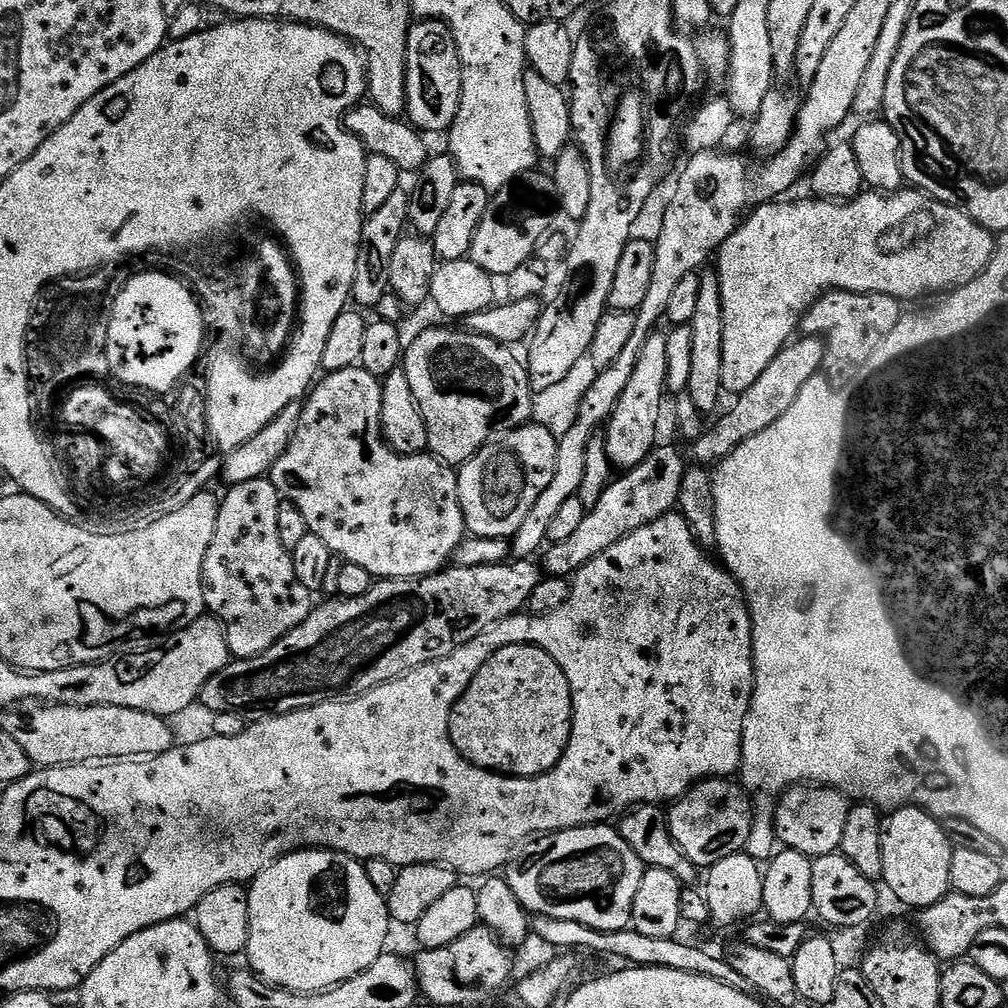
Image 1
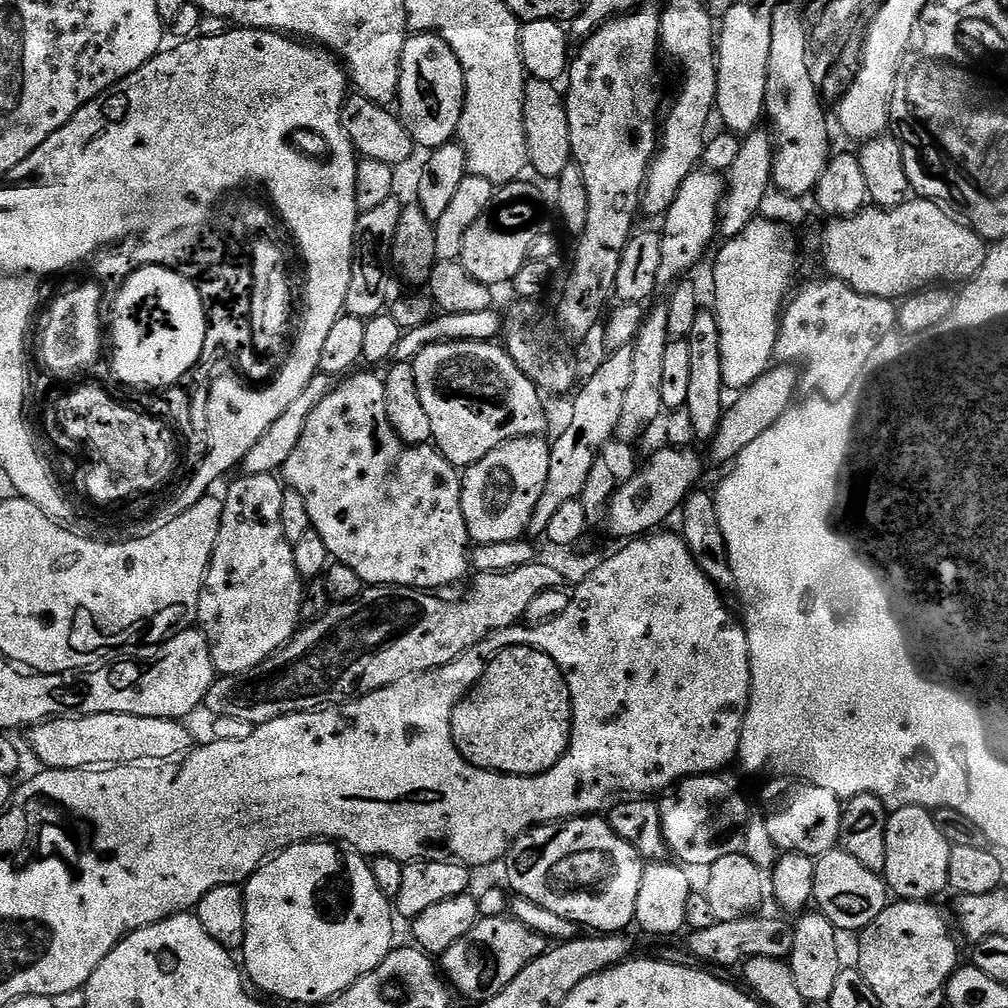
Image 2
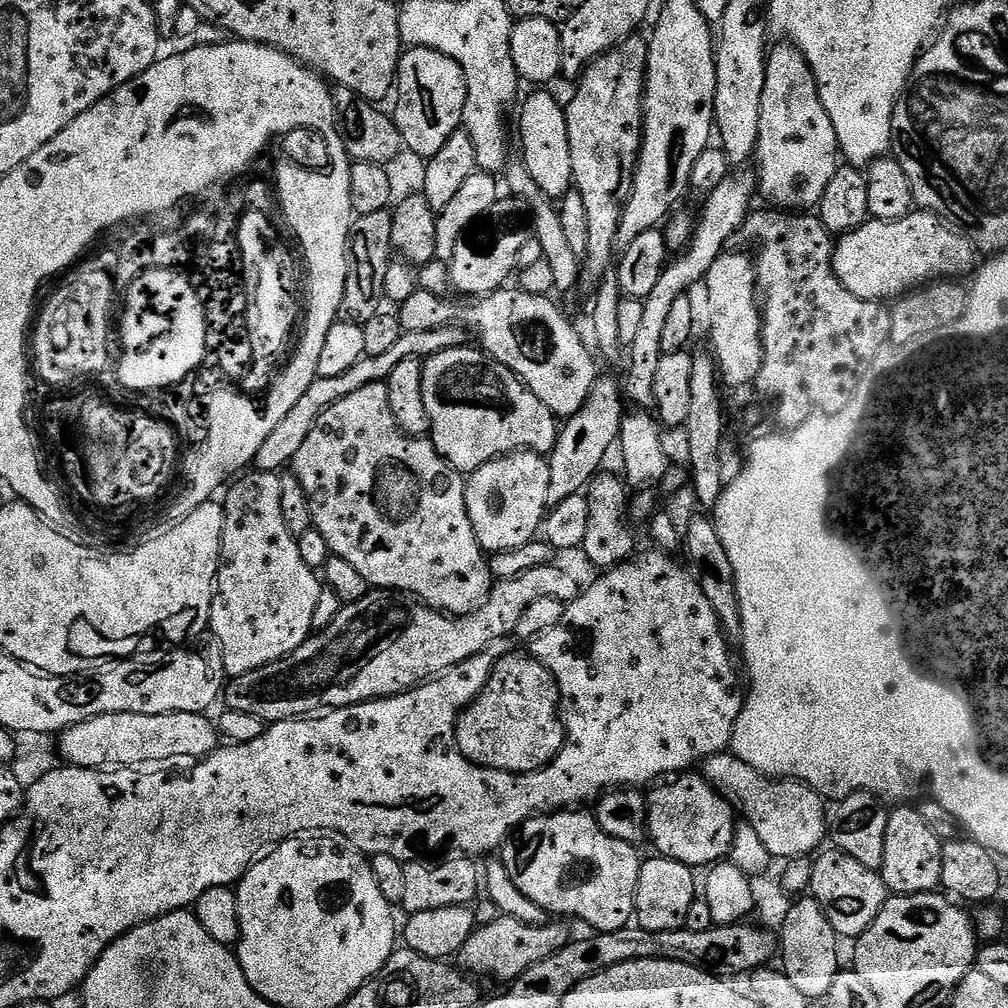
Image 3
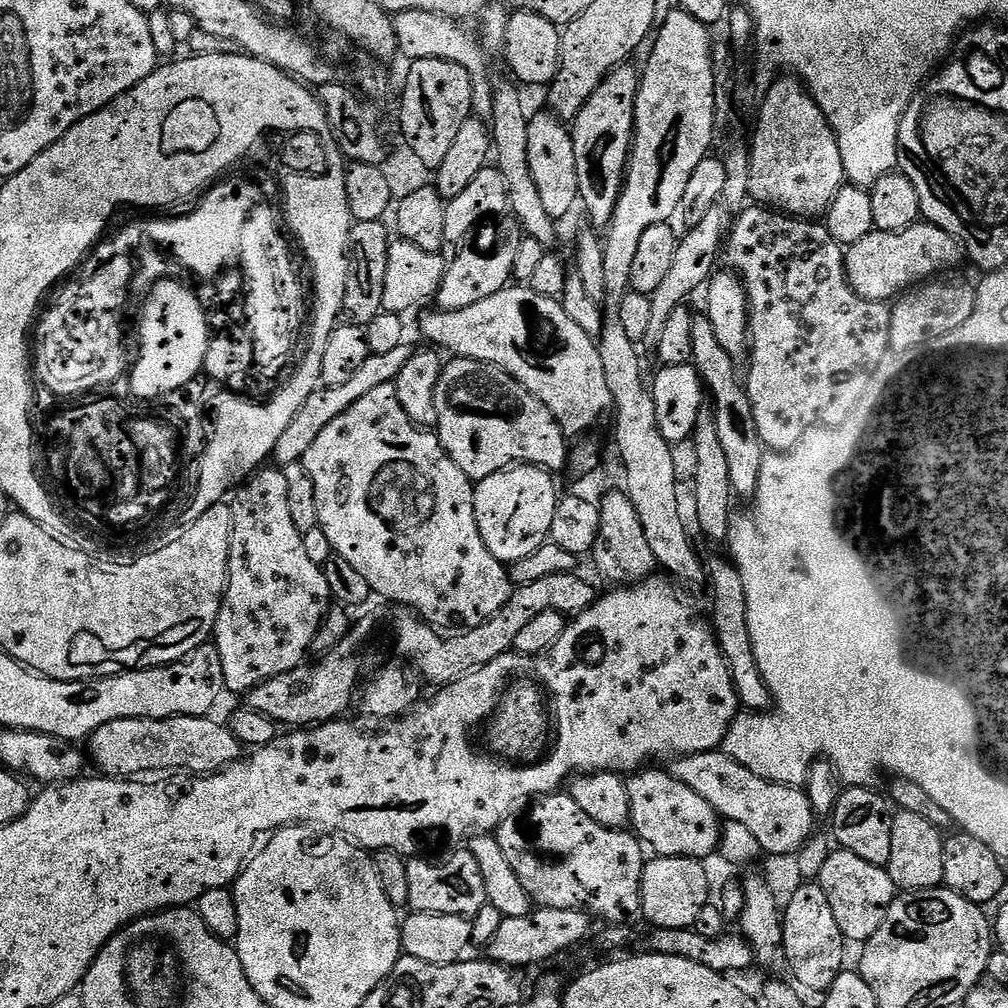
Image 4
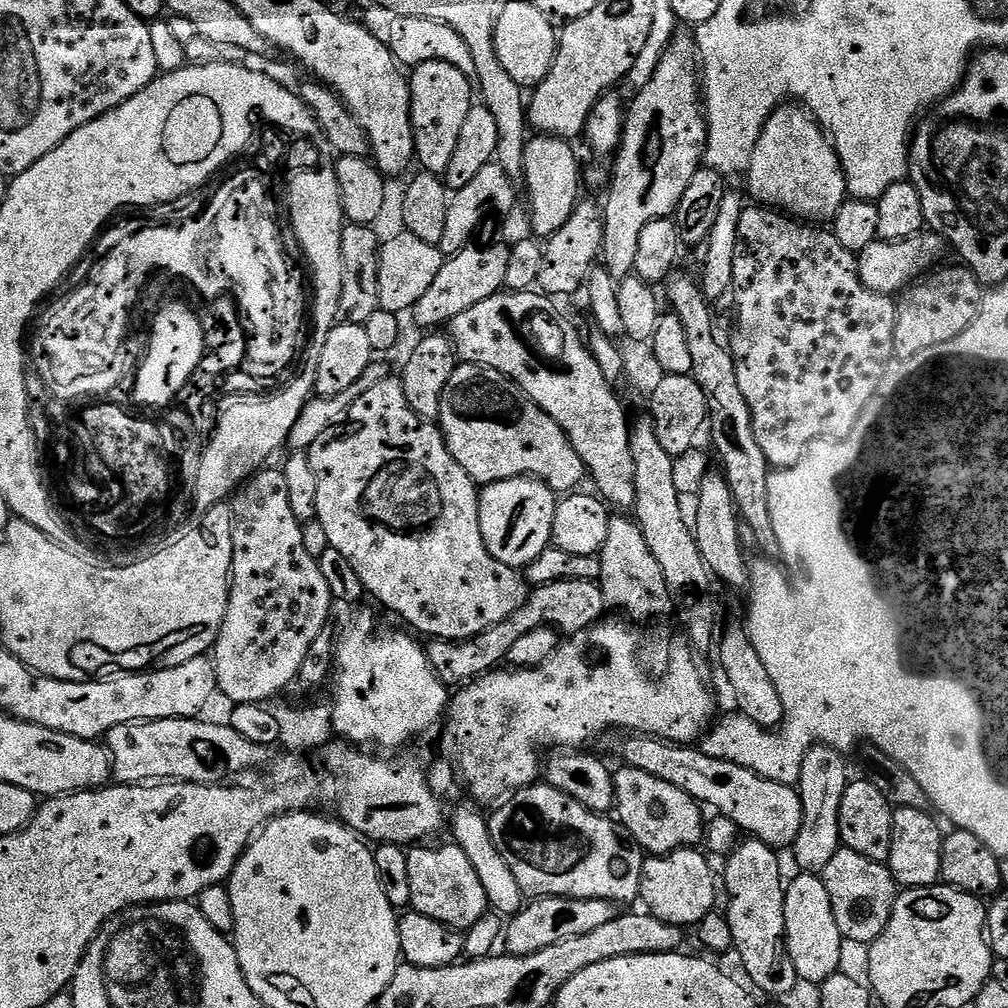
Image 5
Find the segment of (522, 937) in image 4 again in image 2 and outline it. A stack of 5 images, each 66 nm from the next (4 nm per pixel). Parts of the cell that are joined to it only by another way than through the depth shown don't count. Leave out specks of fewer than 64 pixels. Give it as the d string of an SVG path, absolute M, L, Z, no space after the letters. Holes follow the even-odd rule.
M511 915L481 916L470 934L463 936L439 957L438 964L445 981L459 995L461 992L466 999L473 1000L473 1005L479 1006L502 994L502 990L506 990L506 986L510 986L510 982L514 982L514 978L518 978L518 974L522 974L522 970L547 952L549 947L547 939Z

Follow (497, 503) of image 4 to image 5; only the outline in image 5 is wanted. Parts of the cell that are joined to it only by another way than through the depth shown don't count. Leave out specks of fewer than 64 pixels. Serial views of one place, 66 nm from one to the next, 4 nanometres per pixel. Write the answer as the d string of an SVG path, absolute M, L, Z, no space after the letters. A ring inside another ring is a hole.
M515 476L485 484L480 493L480 529L486 550L498 562L523 570L552 544L552 527L558 503L557 493L544 480Z

